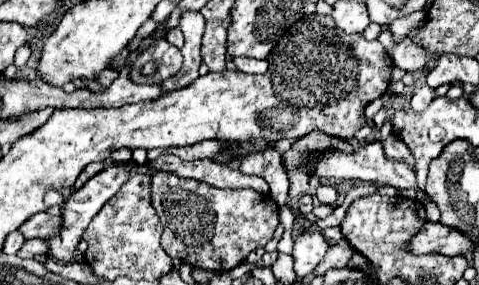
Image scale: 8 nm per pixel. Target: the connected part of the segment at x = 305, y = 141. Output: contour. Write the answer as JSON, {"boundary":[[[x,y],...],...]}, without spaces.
{"boundary":[[[313,131],[311,135],[305,135],[301,137],[293,147],[307,147],[307,153],[317,153],[317,151],[325,151],[327,147],[341,147],[341,149],[347,149],[347,151],[353,151],[351,143],[345,141],[345,139],[339,139],[339,137],[329,137],[327,133],[323,131]]]}

